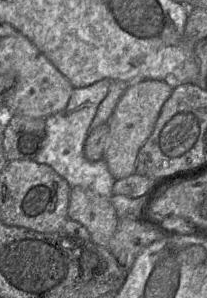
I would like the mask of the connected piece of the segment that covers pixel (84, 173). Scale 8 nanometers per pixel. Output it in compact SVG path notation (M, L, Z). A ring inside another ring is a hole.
M99 80L89 86L74 88L65 109L45 119L45 137L34 161L53 168L64 178L69 186L90 189L102 197L111 198L115 183L104 159L89 161L84 156L84 143L90 131L90 124L96 115L98 106L108 93L111 81Z

